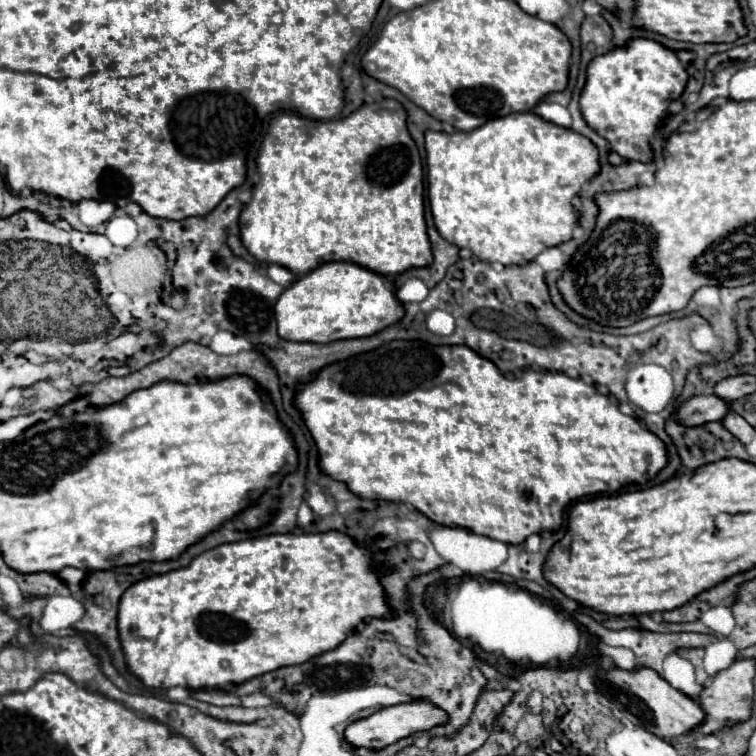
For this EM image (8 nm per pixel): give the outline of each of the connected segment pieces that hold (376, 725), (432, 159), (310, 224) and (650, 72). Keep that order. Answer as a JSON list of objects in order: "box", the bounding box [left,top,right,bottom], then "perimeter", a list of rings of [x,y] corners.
[{"box":[345,702,447,750],"perimeter":[[[407,702],[407,704],[397,704],[397,706],[389,706],[389,708],[381,708],[375,714],[371,714],[369,718],[357,720],[353,724],[347,726],[345,730],[345,740],[351,742],[353,746],[361,748],[373,748],[373,750],[381,750],[389,744],[395,744],[401,738],[407,738],[415,732],[425,732],[431,730],[435,726],[447,724],[447,714],[443,714],[443,710],[439,710],[439,706],[431,706],[431,702]]]},{"box":[425,112,599,266],"perimeter":[[[533,112],[495,118],[471,132],[457,130],[447,134],[427,130],[425,148],[429,204],[439,234],[489,264],[499,262],[503,266],[515,266],[531,262],[543,250],[569,242],[573,230],[579,226],[573,198],[579,196],[583,184],[599,174],[599,150],[589,138],[571,128],[555,126]]]},{"box":[241,98,431,276],"perimeter":[[[385,98],[373,104],[363,104],[357,112],[339,118],[339,120],[313,120],[313,118],[303,118],[299,114],[289,114],[281,112],[271,120],[269,134],[261,142],[261,150],[257,156],[257,168],[261,174],[261,182],[255,186],[253,200],[243,208],[241,212],[241,238],[247,250],[259,260],[267,264],[279,264],[291,270],[293,274],[307,274],[315,270],[315,266],[321,266],[323,262],[353,262],[363,268],[369,268],[377,274],[383,276],[395,276],[411,268],[423,268],[431,266],[431,242],[427,238],[427,226],[425,226],[425,216],[423,216],[423,164],[419,150],[407,130],[407,110],[403,108],[401,102],[393,98]]]},{"box":[581,38,687,162],"perimeter":[[[633,38],[621,48],[595,56],[587,66],[587,82],[581,92],[581,112],[585,122],[597,130],[611,148],[625,160],[653,162],[651,136],[673,100],[687,86],[687,72],[677,54],[655,40]]]}]

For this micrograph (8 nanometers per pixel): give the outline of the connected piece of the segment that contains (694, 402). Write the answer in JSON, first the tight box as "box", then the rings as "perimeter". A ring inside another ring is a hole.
{"box":[677,394,731,426],"perimeter":[[[715,394],[693,396],[679,408],[677,420],[685,426],[699,426],[711,420],[723,420],[729,410],[731,410],[731,404],[723,402],[723,398]]]}

